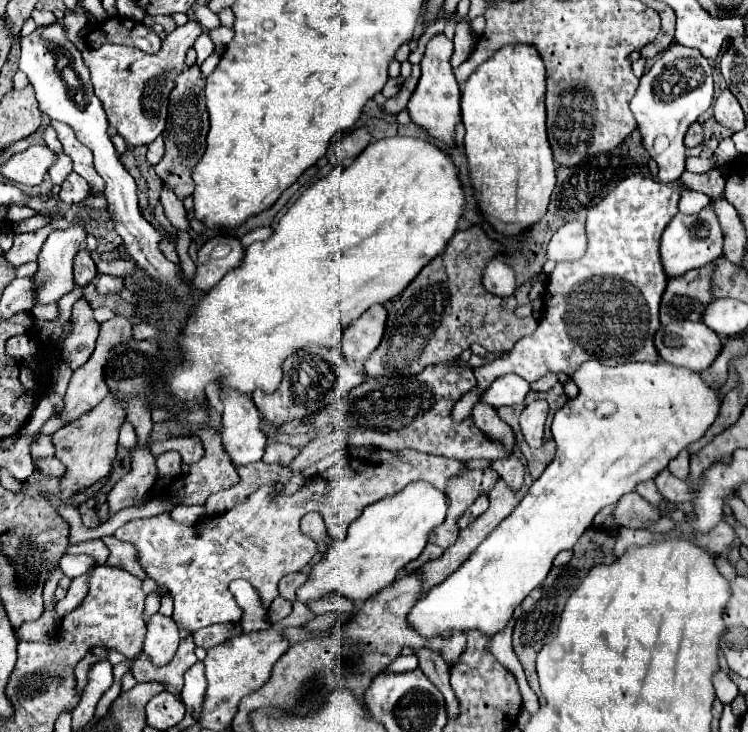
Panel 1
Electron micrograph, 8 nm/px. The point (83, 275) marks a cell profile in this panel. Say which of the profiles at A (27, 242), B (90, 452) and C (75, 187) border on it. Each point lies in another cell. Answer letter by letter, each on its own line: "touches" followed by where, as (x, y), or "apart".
A: apart
B: apart
C: apart

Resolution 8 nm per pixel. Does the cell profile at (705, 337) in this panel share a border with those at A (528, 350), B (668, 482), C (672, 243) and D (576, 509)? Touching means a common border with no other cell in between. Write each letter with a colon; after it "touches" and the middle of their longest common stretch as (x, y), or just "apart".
A: touches (654, 344)
B: apart
C: apart
D: touches (679, 366)

